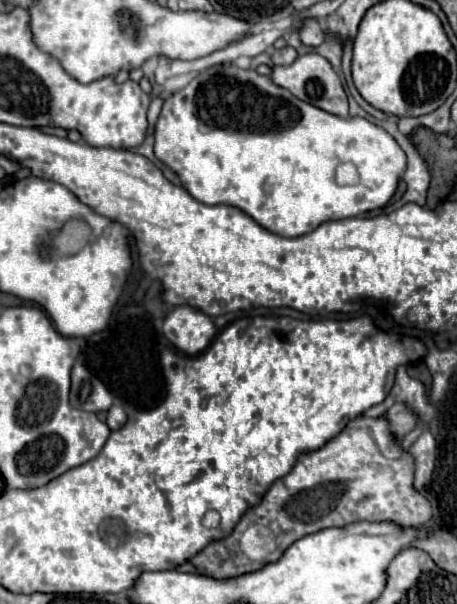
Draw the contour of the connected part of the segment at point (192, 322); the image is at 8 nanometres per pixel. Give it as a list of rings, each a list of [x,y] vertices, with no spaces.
[[[176,306],[164,318],[164,336],[178,350],[194,356],[216,336],[216,326],[202,310],[192,306]]]

